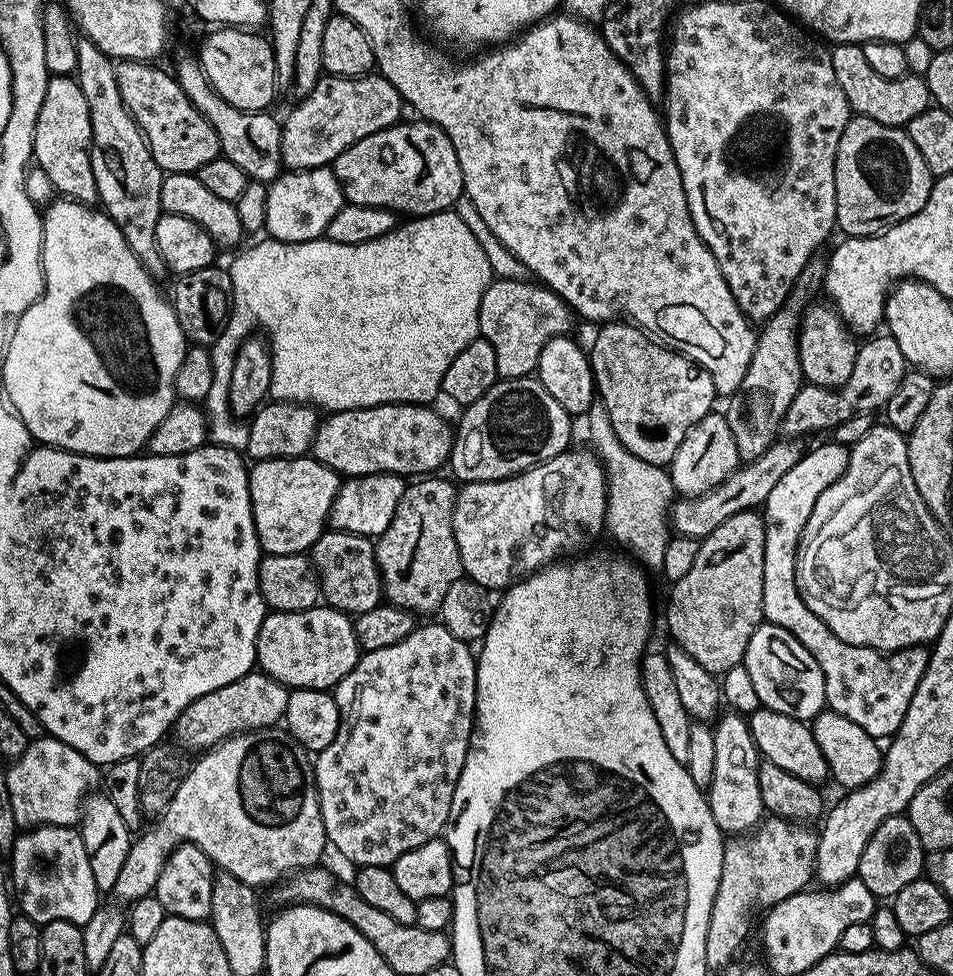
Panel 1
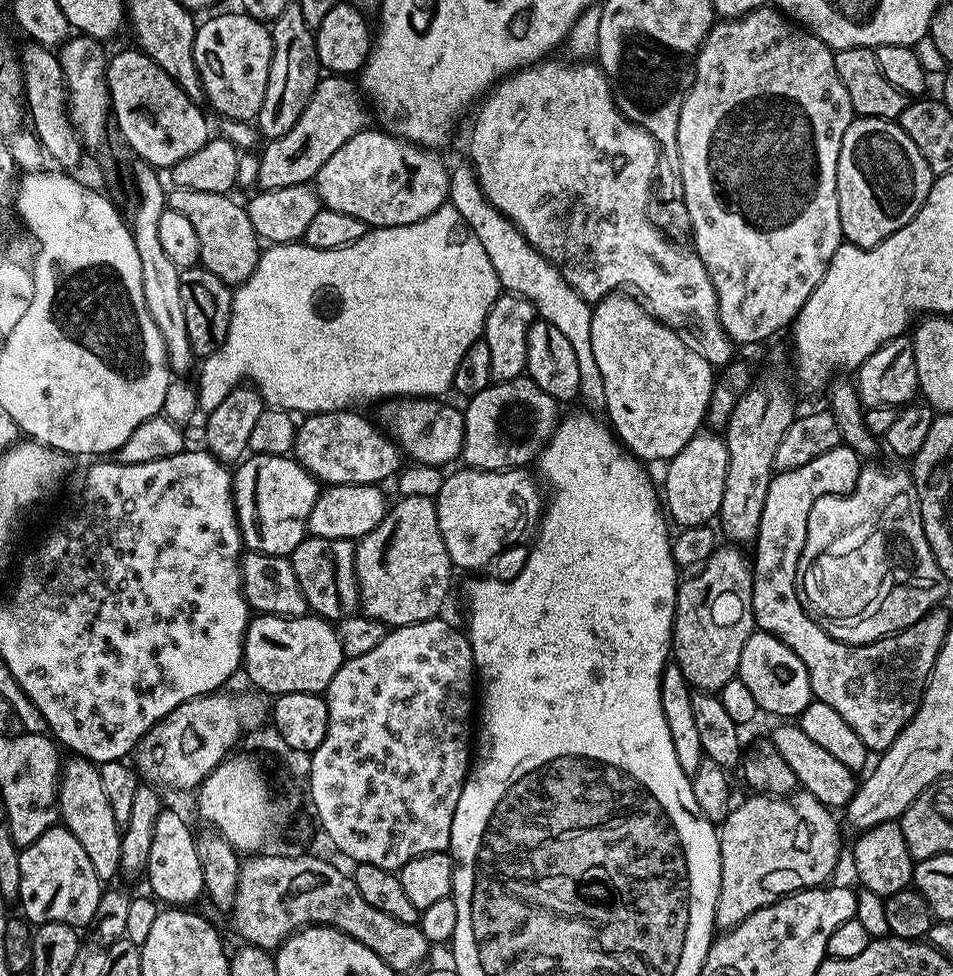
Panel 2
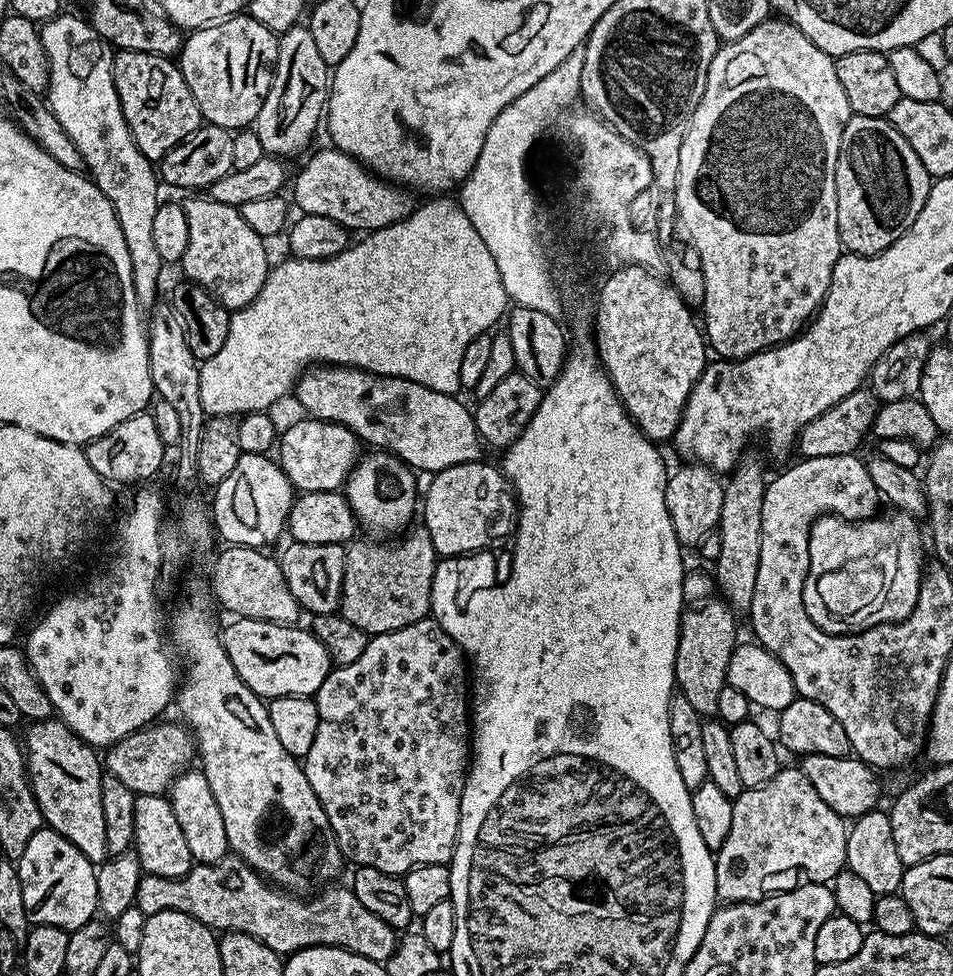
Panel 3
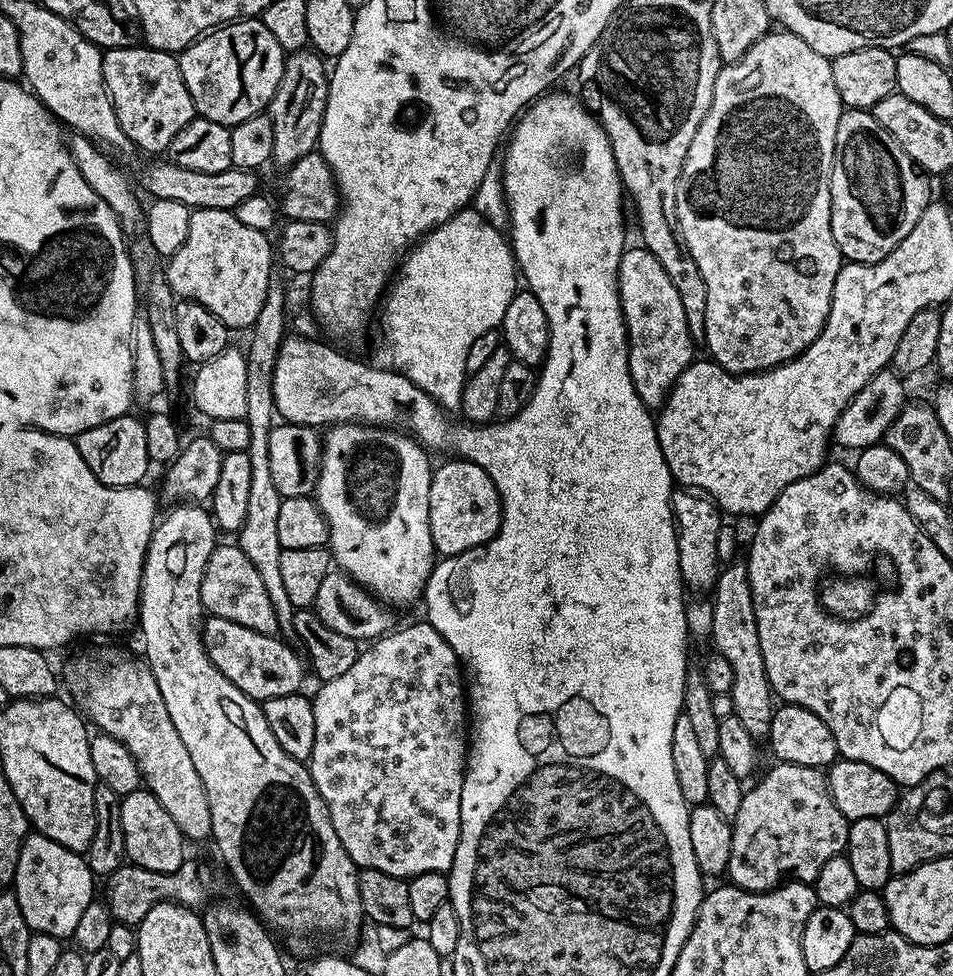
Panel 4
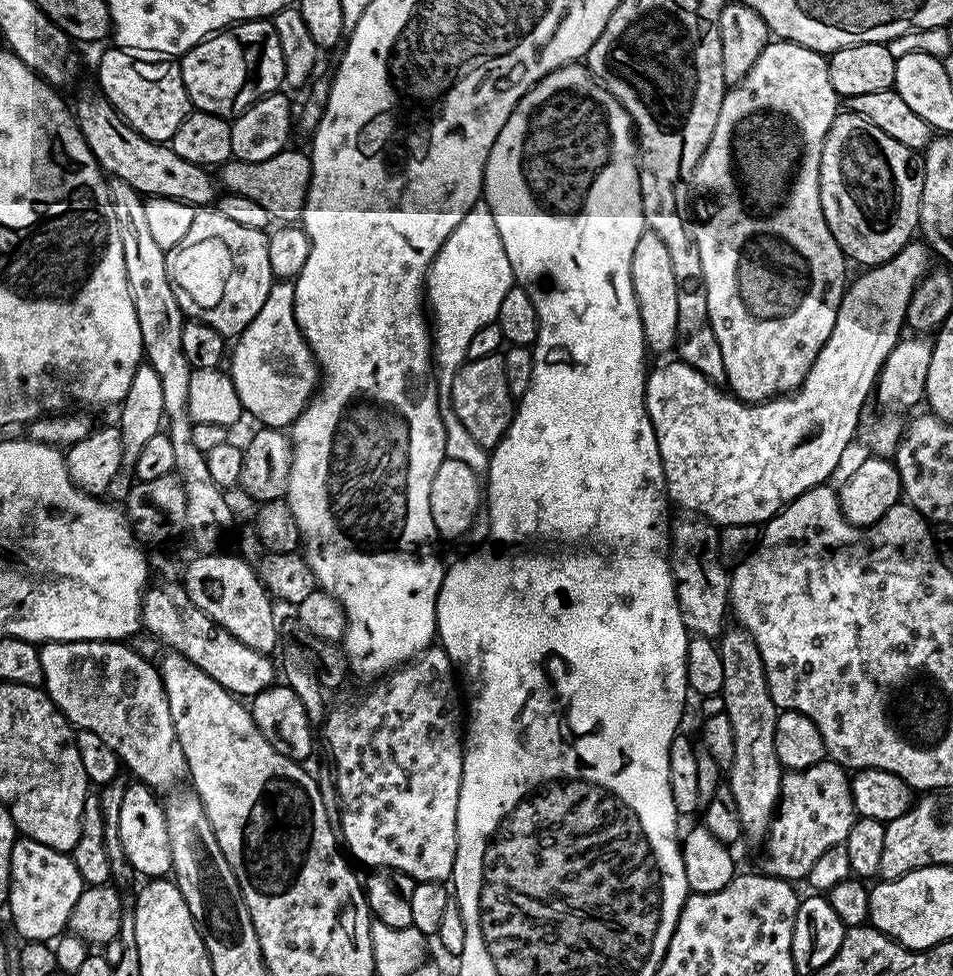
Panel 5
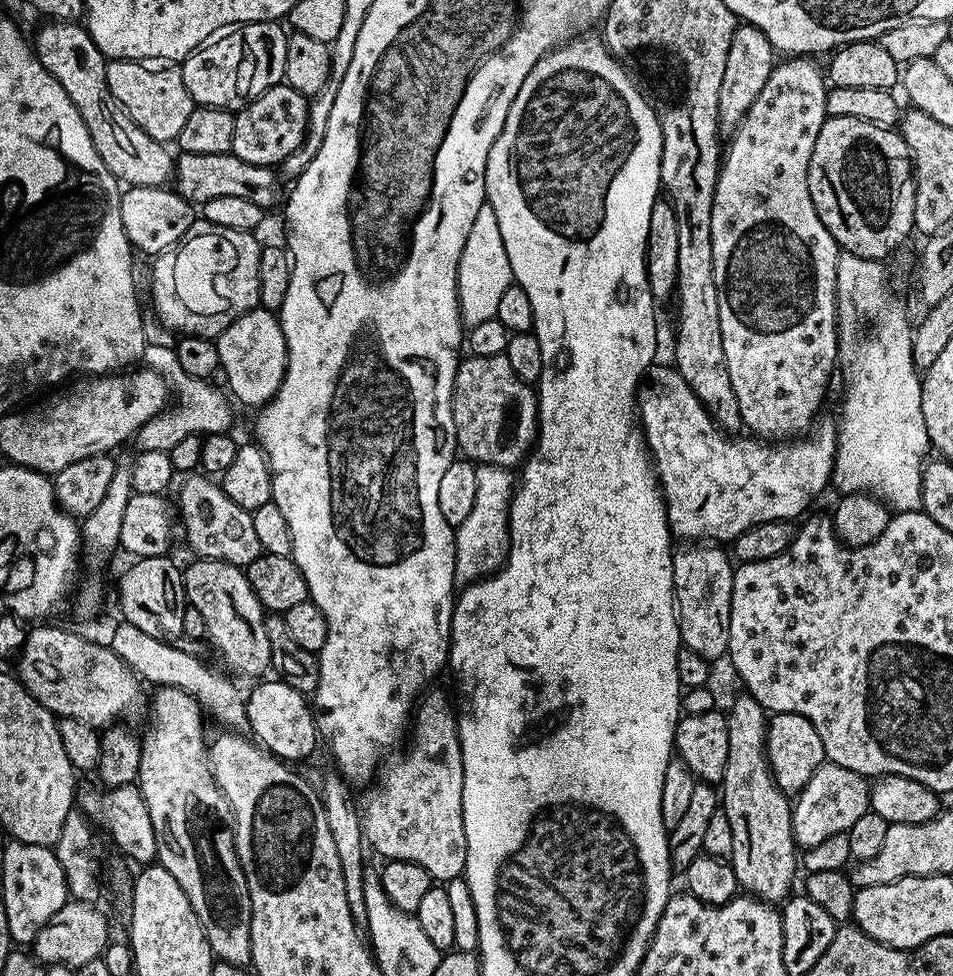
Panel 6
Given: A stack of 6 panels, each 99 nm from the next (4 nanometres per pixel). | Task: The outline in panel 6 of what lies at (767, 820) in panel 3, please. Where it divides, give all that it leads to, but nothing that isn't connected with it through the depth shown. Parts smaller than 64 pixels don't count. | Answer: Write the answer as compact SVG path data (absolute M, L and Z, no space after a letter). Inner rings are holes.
M831 762L821 764L818 770L806 782L803 790L795 793L792 809L792 836L801 849L818 846L825 838L839 832L850 830L862 814L870 810L872 789L869 777L858 774L854 770L846 770L846 766L838 766Z

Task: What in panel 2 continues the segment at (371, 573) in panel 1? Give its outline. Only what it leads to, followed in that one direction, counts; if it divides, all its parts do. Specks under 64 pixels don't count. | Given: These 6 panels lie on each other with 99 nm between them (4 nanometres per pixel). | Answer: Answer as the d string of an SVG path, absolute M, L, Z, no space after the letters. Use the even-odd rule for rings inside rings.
M309 534L302 542L298 542L290 559L294 566L294 574L298 577L298 584L302 586L302 594L315 615L329 622L339 622L345 620L347 616L357 615L360 608L360 587L356 585L356 546L353 541Z

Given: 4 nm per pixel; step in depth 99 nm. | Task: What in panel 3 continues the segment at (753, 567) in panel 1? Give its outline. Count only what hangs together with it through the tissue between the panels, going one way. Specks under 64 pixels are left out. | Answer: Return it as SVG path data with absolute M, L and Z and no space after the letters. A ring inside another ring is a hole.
M705 599L703 602L689 607L681 615L678 654L676 655L676 688L679 695L684 696L686 702L690 706L693 706L694 710L697 710L702 718L714 718L718 715L718 694L722 694L722 690L728 682L726 678L726 666L730 666L730 654L734 654L738 643L738 637L736 637L737 613L723 599L712 599Z

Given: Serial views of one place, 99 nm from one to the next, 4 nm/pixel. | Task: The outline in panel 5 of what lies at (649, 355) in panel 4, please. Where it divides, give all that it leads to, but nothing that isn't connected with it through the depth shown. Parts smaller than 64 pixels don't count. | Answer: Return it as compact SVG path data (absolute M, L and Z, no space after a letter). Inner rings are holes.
M645 230L642 238L638 238L638 246L634 246L634 258L630 258L630 278L638 298L647 351L671 353L676 347L678 282L674 282L674 265L670 263L666 245L651 230Z

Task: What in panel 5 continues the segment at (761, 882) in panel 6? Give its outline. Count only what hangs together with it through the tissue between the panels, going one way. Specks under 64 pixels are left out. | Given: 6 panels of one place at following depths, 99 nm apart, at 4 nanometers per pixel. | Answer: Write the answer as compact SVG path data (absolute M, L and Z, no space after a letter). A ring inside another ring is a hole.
M739 626L729 627L718 642L723 664L723 690L721 696L725 702L725 712L730 718L730 726L734 731L734 762L726 772L726 787L731 790L734 802L738 805L738 816L742 821L743 837L760 843L767 837L772 818L779 807L781 778L784 767L777 756L776 734L777 718L780 709L770 698L769 684L766 682L765 664L761 651L753 636Z

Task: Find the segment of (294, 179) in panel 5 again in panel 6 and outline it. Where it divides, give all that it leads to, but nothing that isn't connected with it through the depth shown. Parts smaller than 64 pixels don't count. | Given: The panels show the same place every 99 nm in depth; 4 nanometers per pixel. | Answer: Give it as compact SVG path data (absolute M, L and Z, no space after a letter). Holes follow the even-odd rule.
M180 152L174 160L174 188L189 204L199 206L210 202L210 198L223 198L231 194L233 198L247 198L254 206L271 210L276 204L281 181L272 168L254 166L242 162L242 158L226 154L190 154Z

